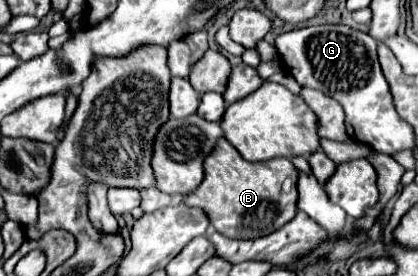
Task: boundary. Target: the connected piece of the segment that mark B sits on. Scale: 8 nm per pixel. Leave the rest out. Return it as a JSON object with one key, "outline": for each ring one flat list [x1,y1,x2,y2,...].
{"outline":[[220,139,204,161,204,181,186,197,186,205,206,209,212,227,230,239,256,239,284,227,296,215,298,171,290,159,248,163,238,149]]}

